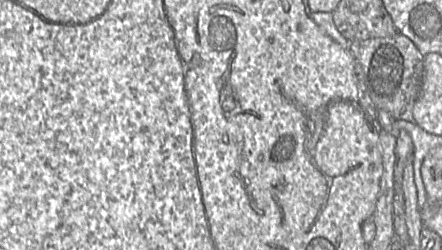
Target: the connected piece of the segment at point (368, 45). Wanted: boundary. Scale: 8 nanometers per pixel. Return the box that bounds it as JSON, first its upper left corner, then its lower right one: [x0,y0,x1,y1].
[348,33,424,122]

